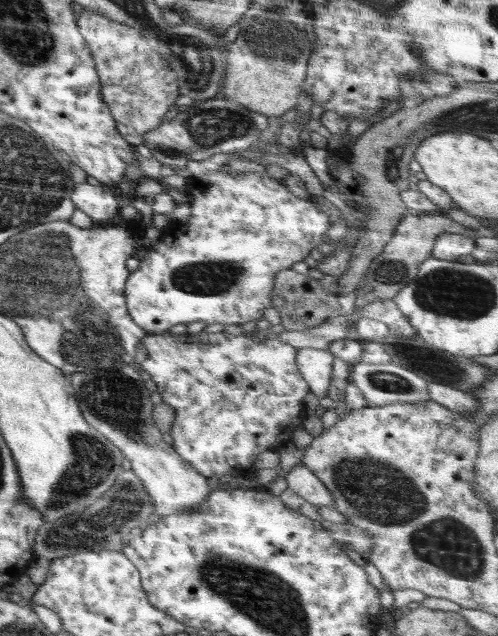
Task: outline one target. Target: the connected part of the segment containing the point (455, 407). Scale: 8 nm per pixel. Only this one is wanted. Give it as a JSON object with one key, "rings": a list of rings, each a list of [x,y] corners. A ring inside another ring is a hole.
{"rings":[[[427,383],[427,389],[431,401],[440,403],[443,407],[447,407],[447,409],[461,415],[473,414],[477,410],[477,406],[479,406],[473,393],[461,391],[450,385]]]}

